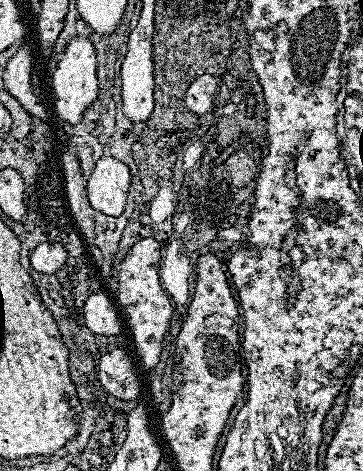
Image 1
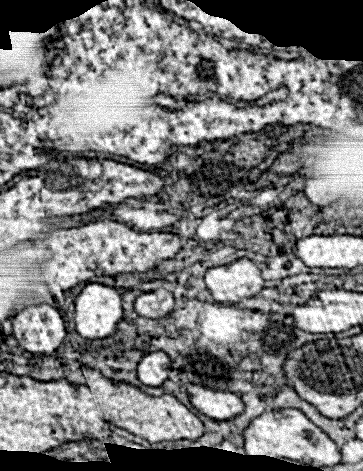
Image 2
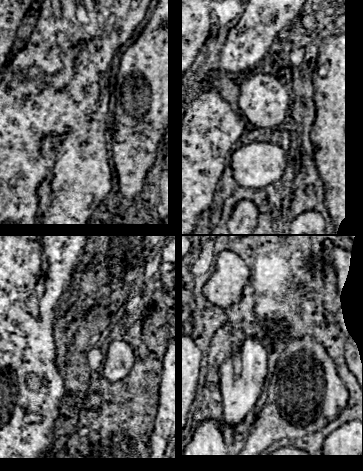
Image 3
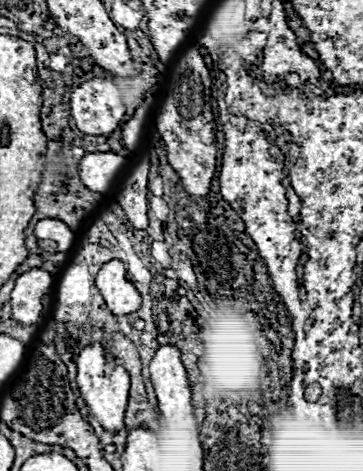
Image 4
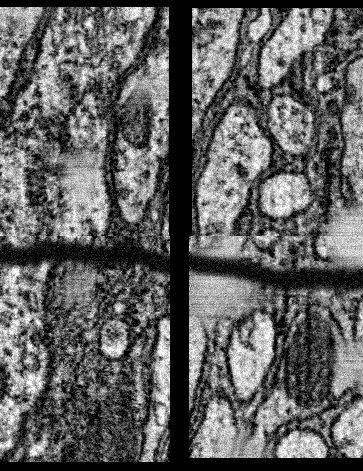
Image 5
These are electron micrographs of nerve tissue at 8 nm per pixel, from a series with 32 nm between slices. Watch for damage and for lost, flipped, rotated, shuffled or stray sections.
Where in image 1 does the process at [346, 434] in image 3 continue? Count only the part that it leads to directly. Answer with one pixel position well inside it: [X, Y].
[7, 23]

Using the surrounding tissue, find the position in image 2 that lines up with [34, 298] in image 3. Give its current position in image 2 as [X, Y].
[274, 98]

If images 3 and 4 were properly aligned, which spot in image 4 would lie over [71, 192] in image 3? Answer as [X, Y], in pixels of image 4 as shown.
[262, 198]

